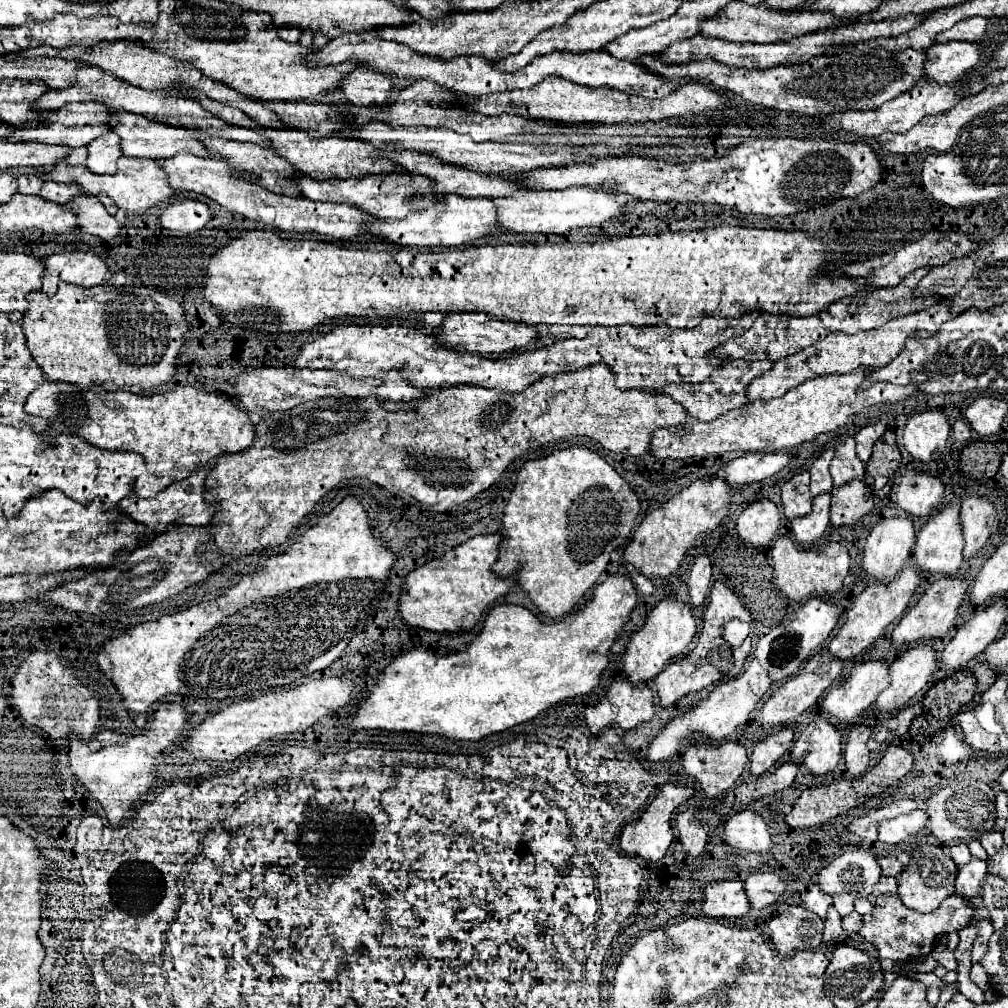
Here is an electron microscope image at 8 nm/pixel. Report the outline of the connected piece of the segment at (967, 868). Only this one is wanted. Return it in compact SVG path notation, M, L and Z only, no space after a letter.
M972 859L966 865L958 865L956 873L956 893L964 895L966 899L974 899L986 879L986 861Z

